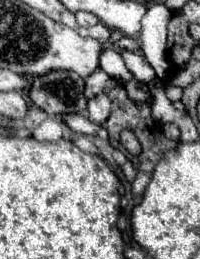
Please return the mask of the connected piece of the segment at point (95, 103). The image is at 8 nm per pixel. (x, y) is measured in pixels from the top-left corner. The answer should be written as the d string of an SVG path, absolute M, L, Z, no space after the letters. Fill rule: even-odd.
M99 93L97 97L89 99L87 103L87 113L89 113L89 121L97 123L97 125L103 125L111 113L111 101L105 93Z

